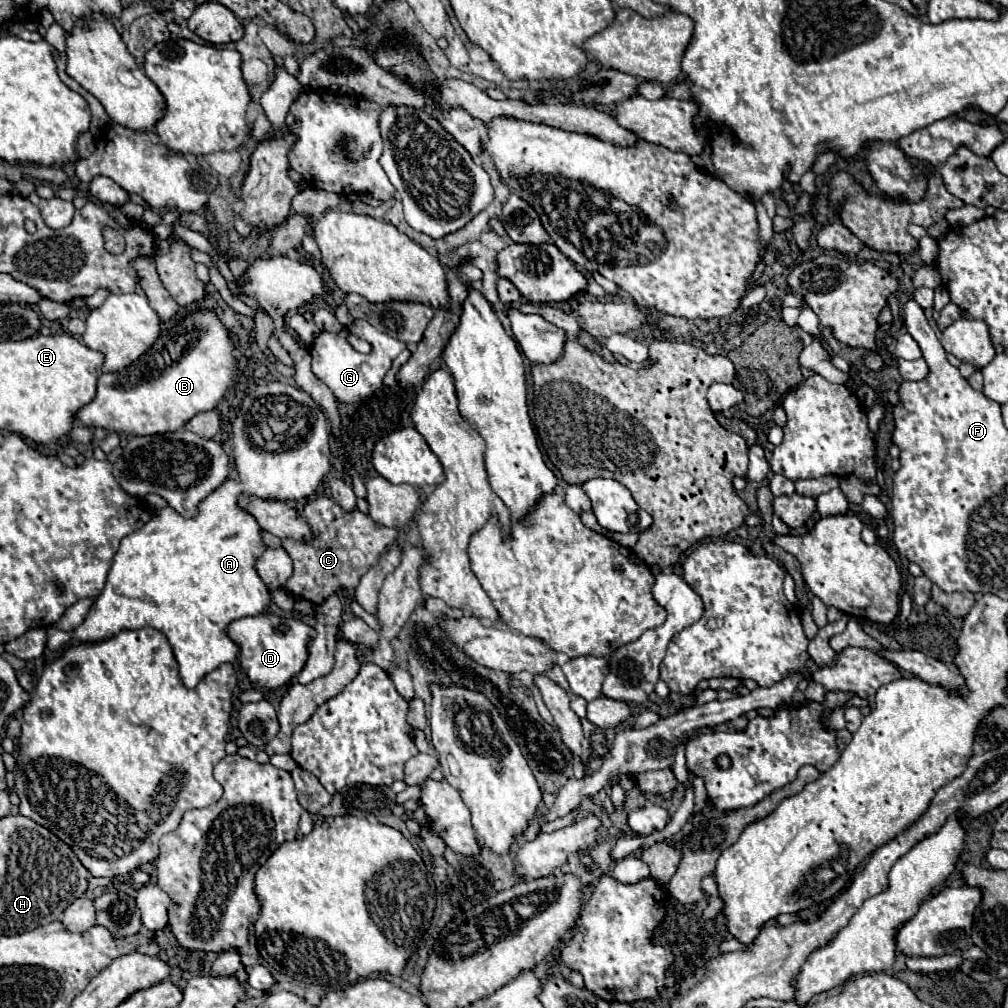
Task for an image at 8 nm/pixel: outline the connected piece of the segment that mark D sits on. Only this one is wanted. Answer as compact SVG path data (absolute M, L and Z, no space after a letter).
M267 611L267 613L261 613L259 617L245 617L245 619L233 621L229 625L229 635L241 647L239 661L247 677L259 687L275 689L285 685L303 669L309 657L309 641L313 639L315 629L299 619L283 617Z

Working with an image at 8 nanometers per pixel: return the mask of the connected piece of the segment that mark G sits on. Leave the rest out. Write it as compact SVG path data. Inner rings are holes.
M355 319L353 325L345 327L339 335L327 333L323 331L317 341L311 347L311 357L313 357L313 373L333 391L333 395L341 401L341 403L355 403L359 399L365 399L369 395L373 395L375 391L379 391L385 373L389 371L393 359L405 349L405 343L377 331L373 325L369 325L363 319ZM347 333L355 333L361 339L369 341L373 345L373 351L369 355L357 353L349 343L347 343Z

